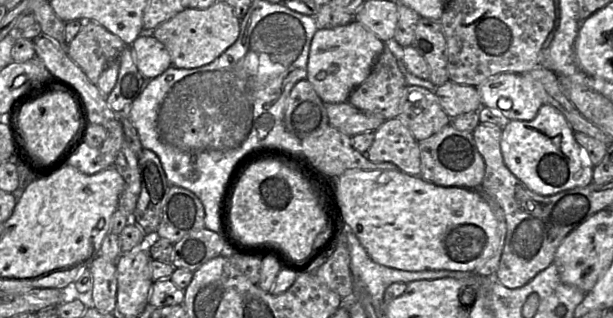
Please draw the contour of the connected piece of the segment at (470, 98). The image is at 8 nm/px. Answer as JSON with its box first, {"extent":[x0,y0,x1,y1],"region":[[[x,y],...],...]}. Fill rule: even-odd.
{"extent":[434,80,481,119],"region":[[[448,80],[434,90],[445,113],[450,119],[461,114],[479,111],[481,97],[477,87],[461,85]]]}

